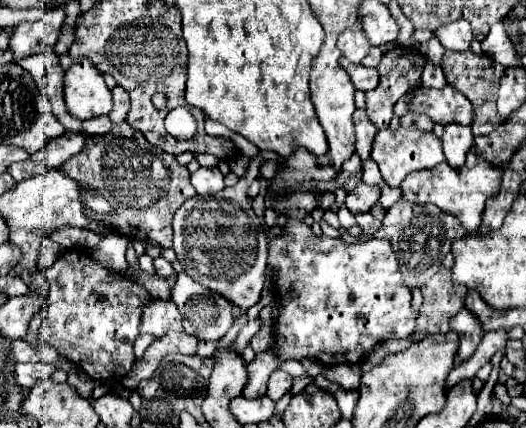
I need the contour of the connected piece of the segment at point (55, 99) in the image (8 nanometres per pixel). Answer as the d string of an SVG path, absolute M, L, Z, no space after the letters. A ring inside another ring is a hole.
M48 49L44 53L40 53L40 55L32 55L32 57L28 55L24 59L16 59L16 63L20 67L24 67L28 73L34 75L40 91L50 99L52 111L58 117L58 121L68 131L80 131L82 129L82 121L74 119L66 111L66 105L64 105L64 95L62 95L62 89L64 89L64 83L62 83L64 69L60 67L58 55L52 49Z

